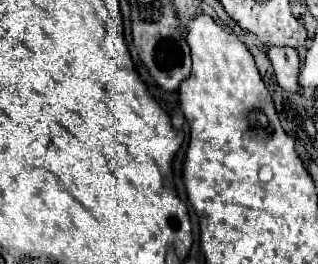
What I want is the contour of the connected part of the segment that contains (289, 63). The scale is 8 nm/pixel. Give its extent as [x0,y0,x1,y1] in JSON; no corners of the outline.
[267,48,301,92]

